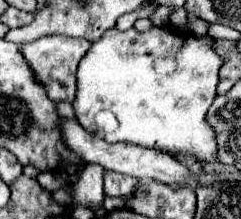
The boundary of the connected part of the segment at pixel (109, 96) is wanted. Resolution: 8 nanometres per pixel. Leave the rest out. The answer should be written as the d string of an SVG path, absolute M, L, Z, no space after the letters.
M154 26L148 32L130 28L126 32L110 28L84 54L76 72L76 120L90 134L106 142L132 142L162 150L168 154L194 156L200 162L216 162L216 136L206 122L206 110L216 98L218 72L224 64L222 56L214 52L210 36L192 36L172 26Z

